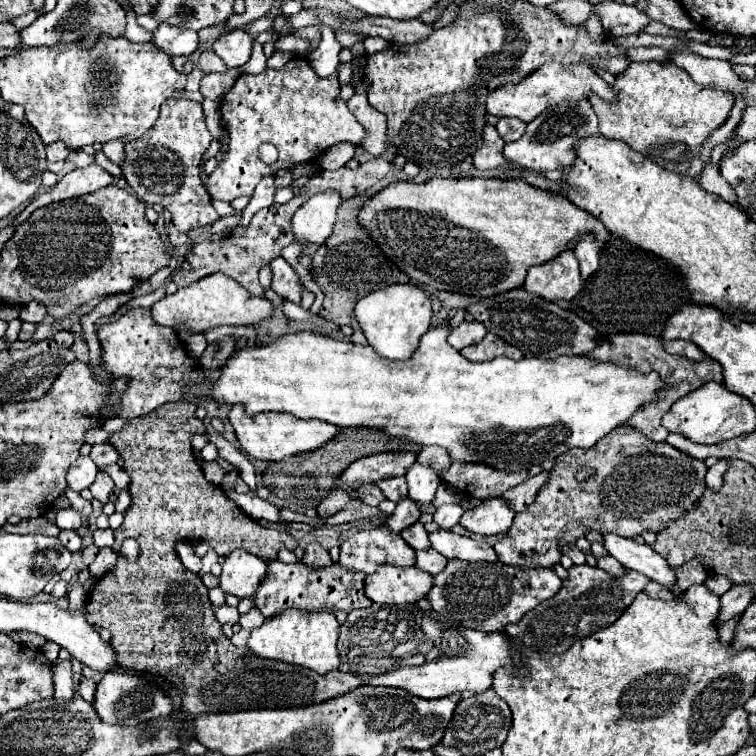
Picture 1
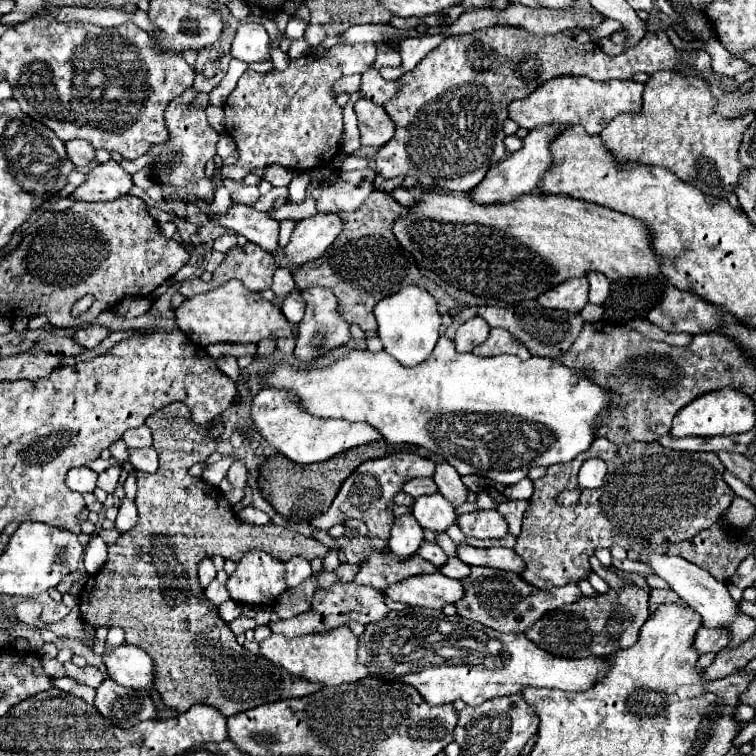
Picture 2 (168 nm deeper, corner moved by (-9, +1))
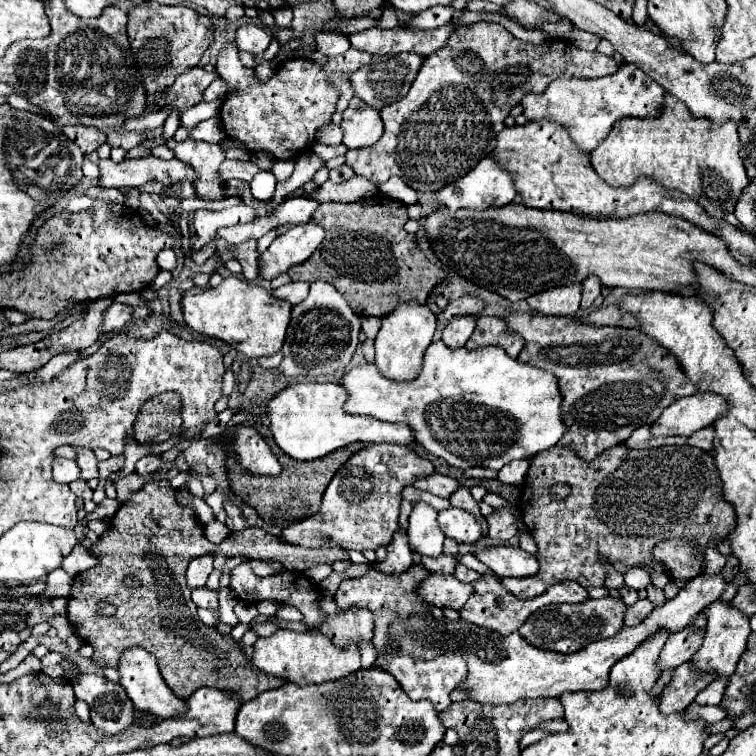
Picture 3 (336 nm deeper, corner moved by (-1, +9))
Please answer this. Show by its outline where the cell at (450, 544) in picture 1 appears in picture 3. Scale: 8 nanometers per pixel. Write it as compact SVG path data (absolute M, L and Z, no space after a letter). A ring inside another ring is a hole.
M506 545L480 547L474 551L474 557L478 557L488 569L492 569L502 579L528 577L538 571L536 557L532 557L520 547L506 547Z

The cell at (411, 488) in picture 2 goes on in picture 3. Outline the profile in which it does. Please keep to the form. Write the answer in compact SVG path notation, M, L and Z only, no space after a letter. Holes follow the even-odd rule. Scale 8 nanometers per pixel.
M432 473L430 477L414 481L414 487L420 491L430 491L438 497L448 497L450 493L454 493L458 489L458 481L452 477L440 475L440 473Z

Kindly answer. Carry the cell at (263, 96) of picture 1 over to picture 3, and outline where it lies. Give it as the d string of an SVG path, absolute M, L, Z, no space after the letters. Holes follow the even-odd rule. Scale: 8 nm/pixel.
M226 45L220 55L216 69L228 83L226 99L220 107L220 121L228 139L238 141L250 153L268 153L276 159L294 159L304 151L310 151L316 143L316 133L330 123L336 111L338 93L328 85L332 71L356 71L370 63L370 53L350 47L344 55L330 57L326 65L318 65L306 57L288 59L272 79L262 83L254 71L244 67L238 59L238 49Z

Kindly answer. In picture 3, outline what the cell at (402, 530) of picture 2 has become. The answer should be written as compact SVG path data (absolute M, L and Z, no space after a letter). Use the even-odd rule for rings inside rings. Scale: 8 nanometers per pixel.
M402 527L396 529L396 535L392 537L392 543L386 545L388 557L382 563L374 563L384 573L400 573L412 565L412 553L408 547L408 535Z

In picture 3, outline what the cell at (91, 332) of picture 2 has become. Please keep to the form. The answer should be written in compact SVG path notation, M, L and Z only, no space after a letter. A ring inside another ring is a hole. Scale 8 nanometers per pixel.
M114 301L106 311L104 311L104 321L102 321L102 333L110 333L120 329L126 321L132 319L132 307Z

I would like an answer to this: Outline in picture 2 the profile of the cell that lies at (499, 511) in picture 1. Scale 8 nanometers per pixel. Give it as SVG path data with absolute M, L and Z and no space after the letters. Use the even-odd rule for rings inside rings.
M476 511L460 515L456 525L466 537L476 539L502 539L508 535L508 525L498 511Z

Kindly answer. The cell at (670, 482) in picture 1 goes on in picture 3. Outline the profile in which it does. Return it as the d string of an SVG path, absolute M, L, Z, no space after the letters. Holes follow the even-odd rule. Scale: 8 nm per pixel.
M620 443L596 455L592 463L584 463L584 459L580 459L576 451L572 451L572 447L564 445L540 451L530 459L530 469L522 485L518 509L524 525L528 527L528 533L538 547L536 559L540 563L540 571L536 575L530 575L526 579L508 577L502 581L504 587L520 599L542 595L550 585L566 579L572 579L582 587L602 587L606 571L598 563L598 553L602 553L612 565L620 563L620 567L616 567L620 573L624 573L630 565L652 565L656 571L662 571L660 565L654 563L650 553L658 541L670 537L694 539L704 551L708 541L722 541L736 527L736 513L734 507L724 499L714 455L690 445L636 451ZM554 483L568 483L572 487L572 493L564 501L552 501L548 497L548 491Z

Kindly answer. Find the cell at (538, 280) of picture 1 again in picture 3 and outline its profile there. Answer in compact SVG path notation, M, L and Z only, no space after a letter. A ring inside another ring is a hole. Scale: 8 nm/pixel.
M570 283L528 297L528 305L544 315L574 315L580 309L582 285Z

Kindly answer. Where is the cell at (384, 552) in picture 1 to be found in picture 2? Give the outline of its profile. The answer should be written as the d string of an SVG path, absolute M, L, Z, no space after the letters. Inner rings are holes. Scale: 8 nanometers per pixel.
M368 551L366 561L360 565L360 573L354 577L354 581L384 591L398 581L434 571L436 567L432 567L432 563L424 563L420 555L414 555L412 559L408 559L408 563L404 563L390 551Z

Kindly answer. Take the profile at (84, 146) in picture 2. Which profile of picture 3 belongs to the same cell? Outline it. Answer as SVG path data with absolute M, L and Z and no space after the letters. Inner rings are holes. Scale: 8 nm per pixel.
M62 127L62 133L74 141L84 155L96 151L102 143L106 143L106 135L94 127Z

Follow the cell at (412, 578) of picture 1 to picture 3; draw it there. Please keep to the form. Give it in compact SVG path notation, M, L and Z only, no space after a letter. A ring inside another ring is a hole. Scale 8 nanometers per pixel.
M428 575L416 593L430 605L460 609L472 595L472 585L458 581L454 575Z

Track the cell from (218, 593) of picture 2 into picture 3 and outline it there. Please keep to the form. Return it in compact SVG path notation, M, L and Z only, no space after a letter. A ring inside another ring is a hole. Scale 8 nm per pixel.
M196 587L192 589L192 601L198 607L206 607L206 609L216 609L218 607L218 591L210 589L210 587Z

